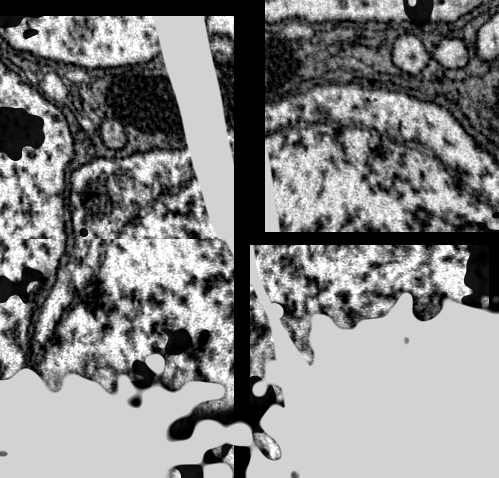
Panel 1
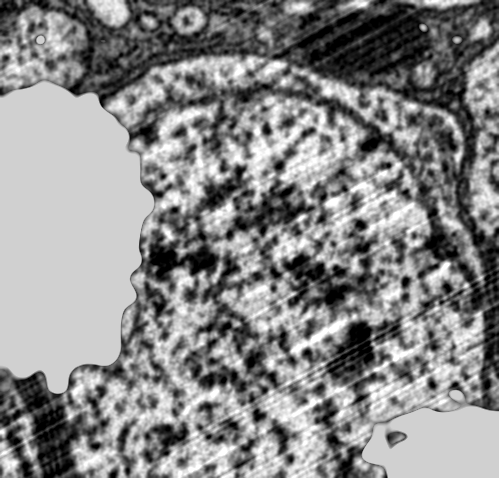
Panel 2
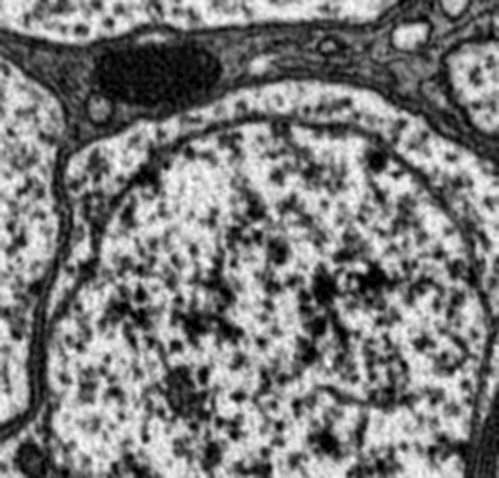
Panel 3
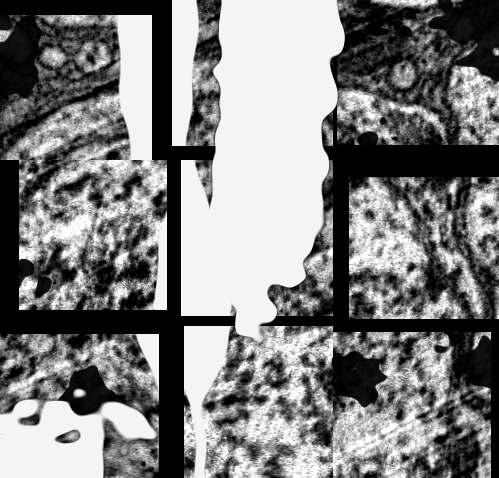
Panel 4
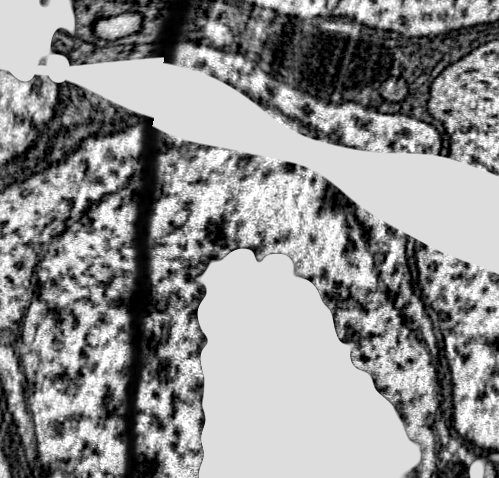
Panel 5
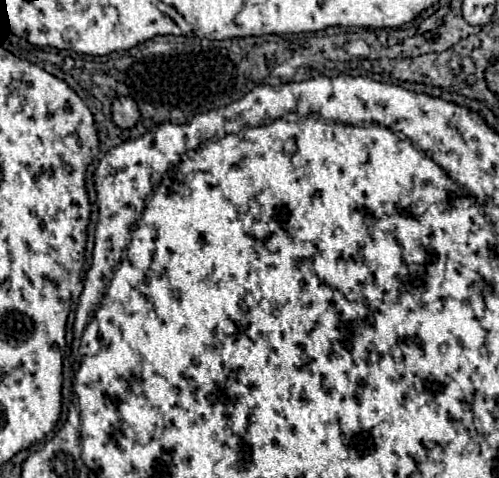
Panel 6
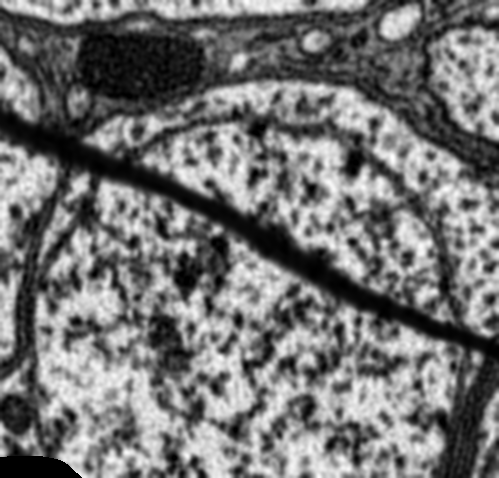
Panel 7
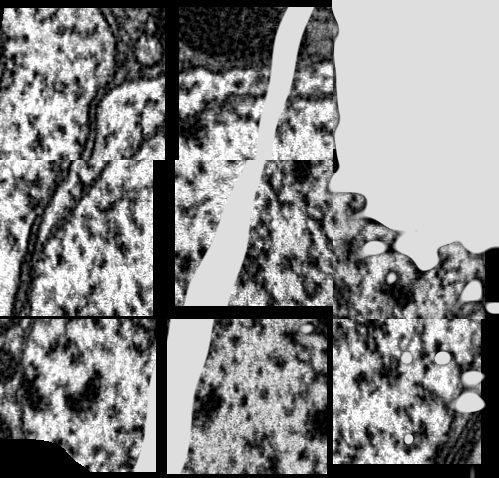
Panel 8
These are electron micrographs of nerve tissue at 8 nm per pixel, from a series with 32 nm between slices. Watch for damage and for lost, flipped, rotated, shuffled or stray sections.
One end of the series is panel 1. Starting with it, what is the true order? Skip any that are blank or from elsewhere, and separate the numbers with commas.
1, 4, 2, 7, 3, 5, 8, 6

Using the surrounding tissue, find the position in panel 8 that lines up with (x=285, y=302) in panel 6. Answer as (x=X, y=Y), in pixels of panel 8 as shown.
(x=292, y=257)

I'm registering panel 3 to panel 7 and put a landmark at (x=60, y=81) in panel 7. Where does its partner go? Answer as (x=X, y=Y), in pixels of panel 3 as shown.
(x=79, y=94)

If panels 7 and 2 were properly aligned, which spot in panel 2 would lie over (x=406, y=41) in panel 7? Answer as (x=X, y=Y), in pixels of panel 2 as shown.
(x=103, y=28)

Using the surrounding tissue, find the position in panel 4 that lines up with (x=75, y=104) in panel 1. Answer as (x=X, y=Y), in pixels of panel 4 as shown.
(x=442, y=47)

